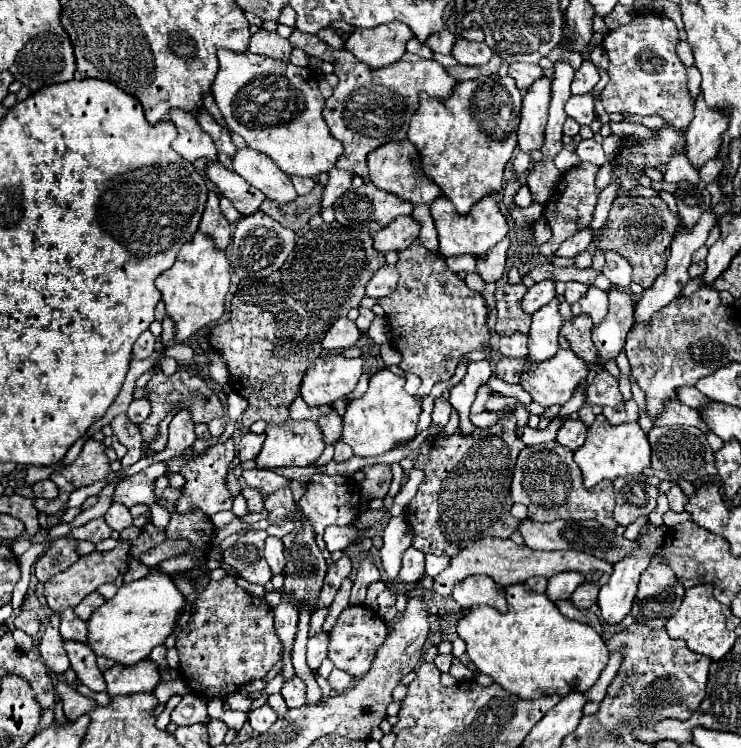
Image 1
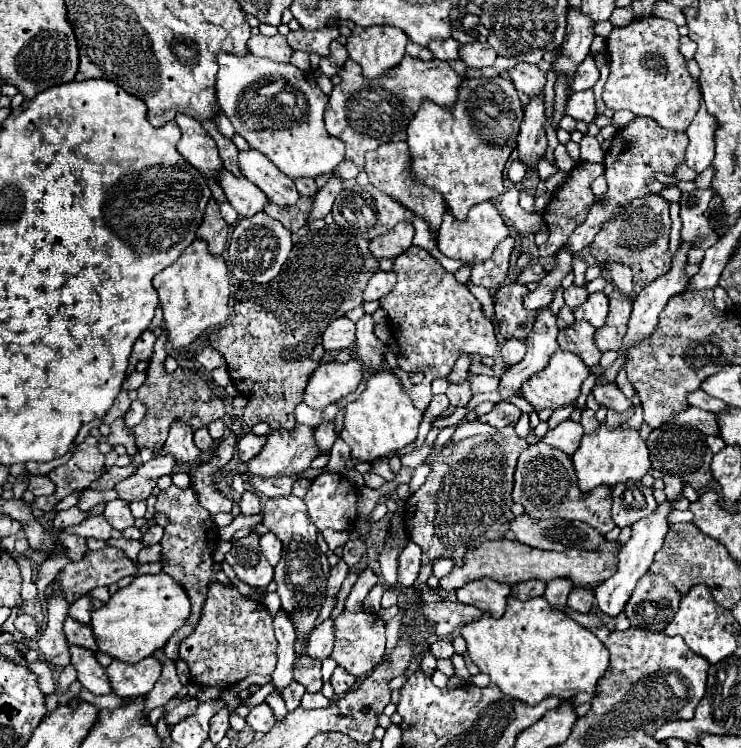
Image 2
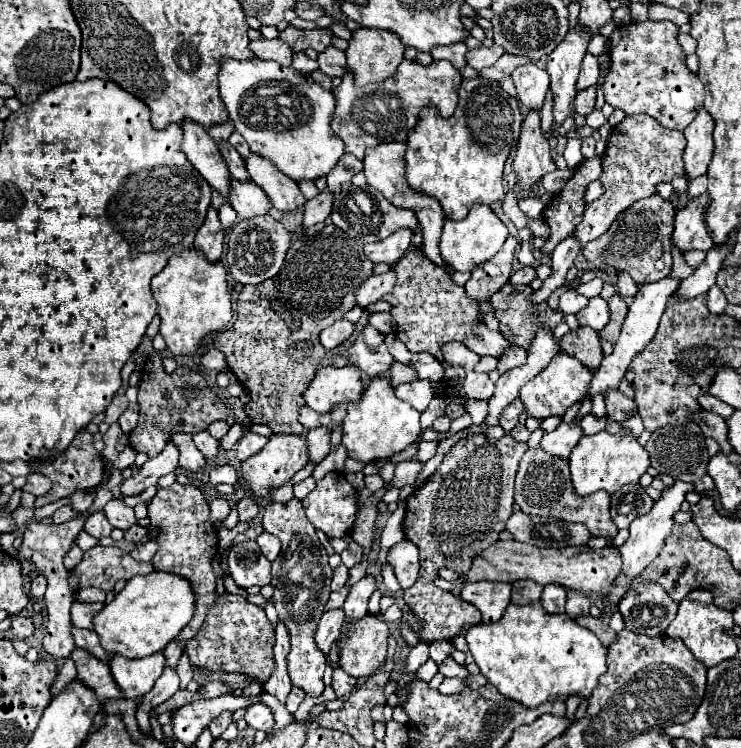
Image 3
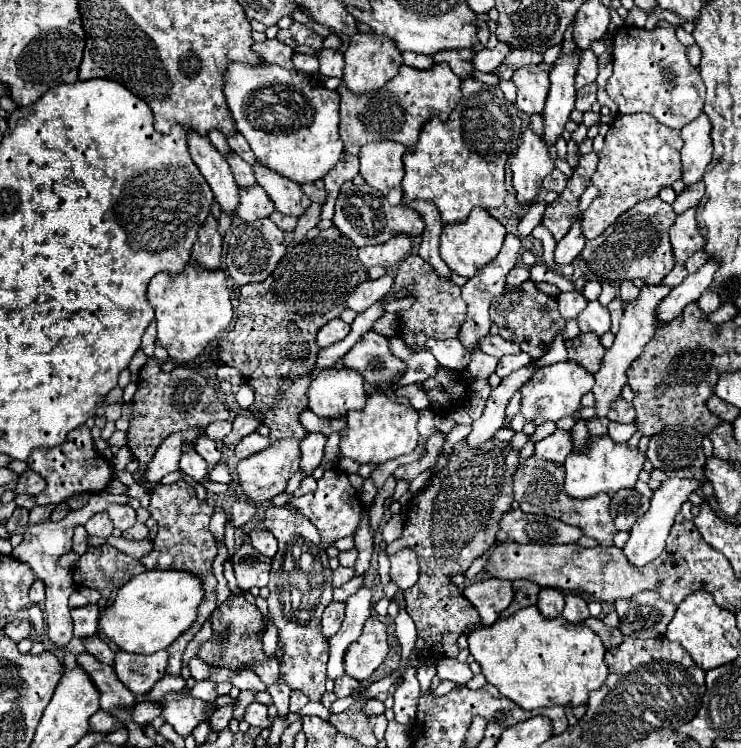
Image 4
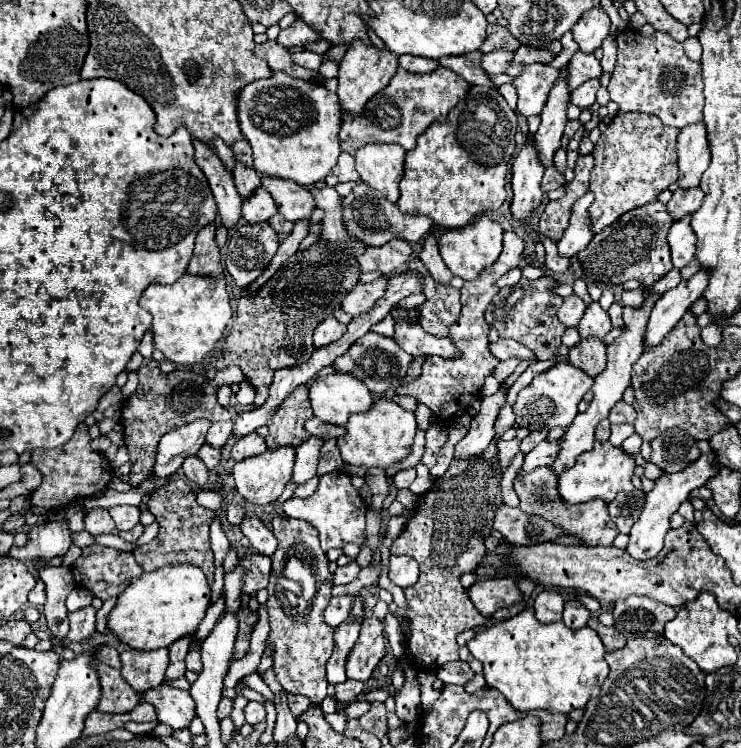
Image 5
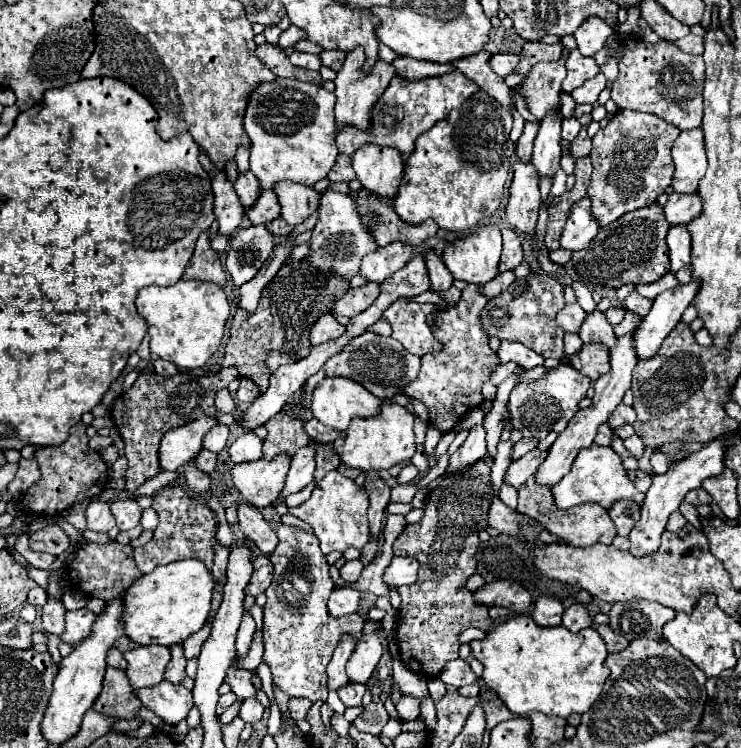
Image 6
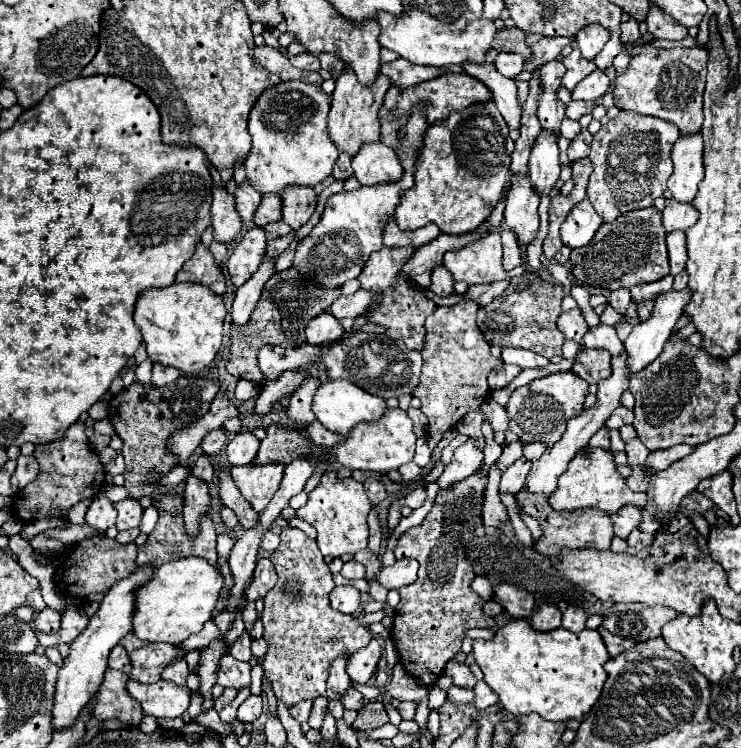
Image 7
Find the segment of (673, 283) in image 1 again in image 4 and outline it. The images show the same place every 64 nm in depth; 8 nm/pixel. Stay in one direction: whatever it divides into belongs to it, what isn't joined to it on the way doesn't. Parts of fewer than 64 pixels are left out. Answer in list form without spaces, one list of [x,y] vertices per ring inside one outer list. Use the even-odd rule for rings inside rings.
[[[646,284],[642,290],[640,290],[640,296],[626,304],[626,310],[624,310],[624,316],[620,320],[620,330],[614,338],[614,344],[610,350],[606,350],[606,356],[602,358],[602,368],[594,374],[596,382],[594,382],[594,396],[596,396],[596,410],[598,410],[598,416],[606,416],[608,414],[608,406],[612,400],[616,400],[616,396],[620,396],[620,390],[622,386],[626,384],[626,370],[628,366],[642,354],[644,346],[652,340],[654,332],[656,332],[656,308],[658,304],[668,296],[670,288],[668,286],[660,286],[660,284]]]

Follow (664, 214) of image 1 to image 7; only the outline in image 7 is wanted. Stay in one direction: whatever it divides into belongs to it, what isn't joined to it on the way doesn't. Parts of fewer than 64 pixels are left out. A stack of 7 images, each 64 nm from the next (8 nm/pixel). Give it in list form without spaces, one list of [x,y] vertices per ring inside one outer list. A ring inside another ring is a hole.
[[[650,206],[636,212],[626,212],[612,224],[602,224],[602,228],[598,228],[596,236],[592,238],[592,244],[572,250],[570,262],[572,274],[578,282],[600,290],[630,288],[642,282],[656,282],[664,278],[670,272],[670,266],[662,212]]]

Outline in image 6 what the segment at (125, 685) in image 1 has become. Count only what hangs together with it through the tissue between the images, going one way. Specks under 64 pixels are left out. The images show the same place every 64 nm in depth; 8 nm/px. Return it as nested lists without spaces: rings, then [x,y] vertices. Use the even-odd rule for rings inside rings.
[[[134,648],[124,652],[124,660],[128,662],[126,676],[132,688],[150,688],[164,680],[164,670],[170,660],[170,648]]]

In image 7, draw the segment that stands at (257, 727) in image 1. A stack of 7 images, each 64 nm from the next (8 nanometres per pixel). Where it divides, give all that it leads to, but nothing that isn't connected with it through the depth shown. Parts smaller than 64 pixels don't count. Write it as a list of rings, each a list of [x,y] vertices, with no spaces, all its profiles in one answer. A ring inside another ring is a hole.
[[[248,696],[244,704],[238,708],[238,720],[240,722],[254,722],[262,714],[262,698],[260,696]]]

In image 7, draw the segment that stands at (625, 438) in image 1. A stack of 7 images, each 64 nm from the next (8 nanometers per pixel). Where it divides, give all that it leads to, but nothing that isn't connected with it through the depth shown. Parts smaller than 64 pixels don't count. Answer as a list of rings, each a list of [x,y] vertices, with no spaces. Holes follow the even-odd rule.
[[[586,448],[580,452],[568,466],[568,470],[558,478],[558,488],[550,494],[550,504],[554,510],[576,510],[596,506],[606,514],[616,514],[616,510],[624,504],[632,504],[638,508],[647,503],[647,494],[632,492],[626,486],[626,478],[618,472],[614,454],[604,448]]]

